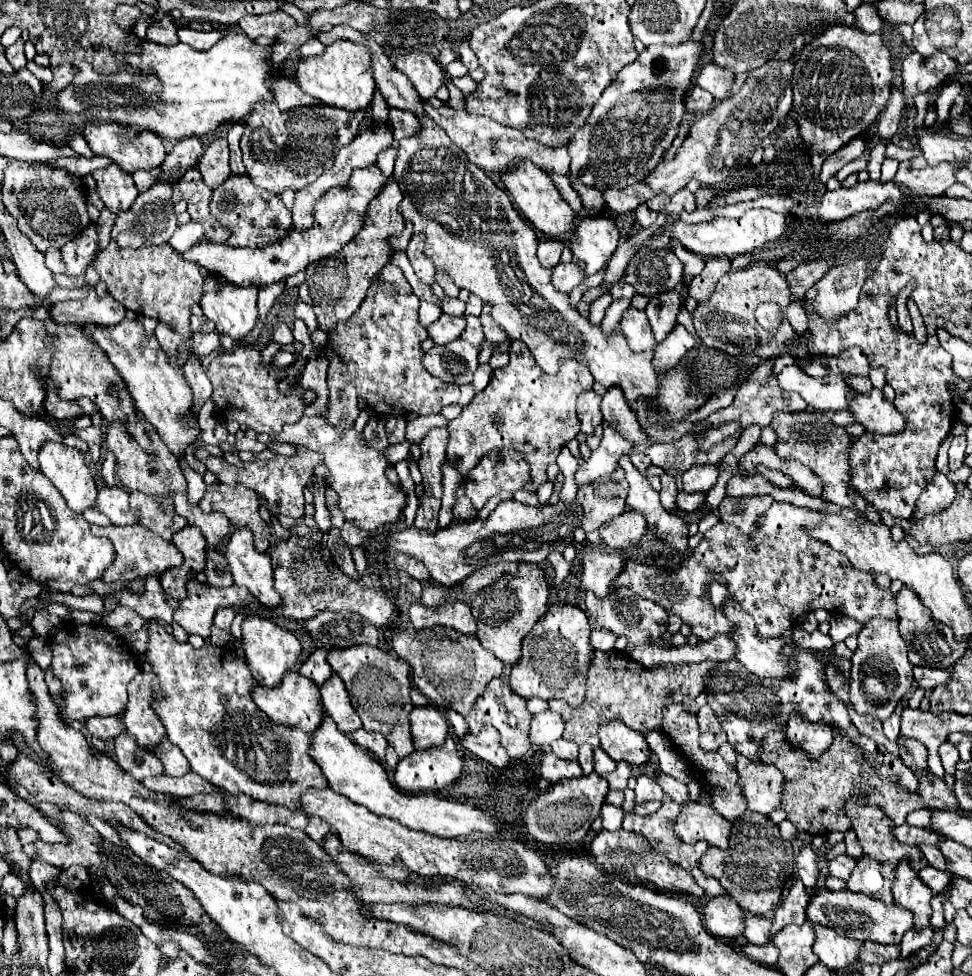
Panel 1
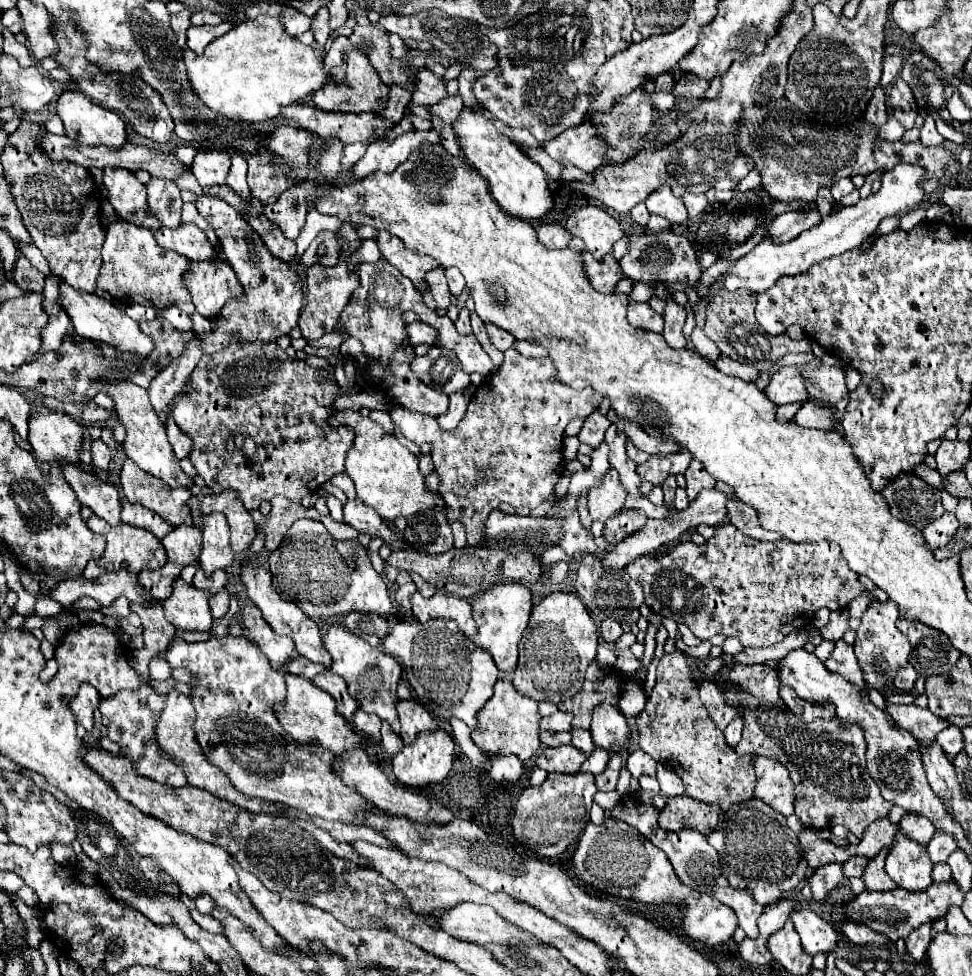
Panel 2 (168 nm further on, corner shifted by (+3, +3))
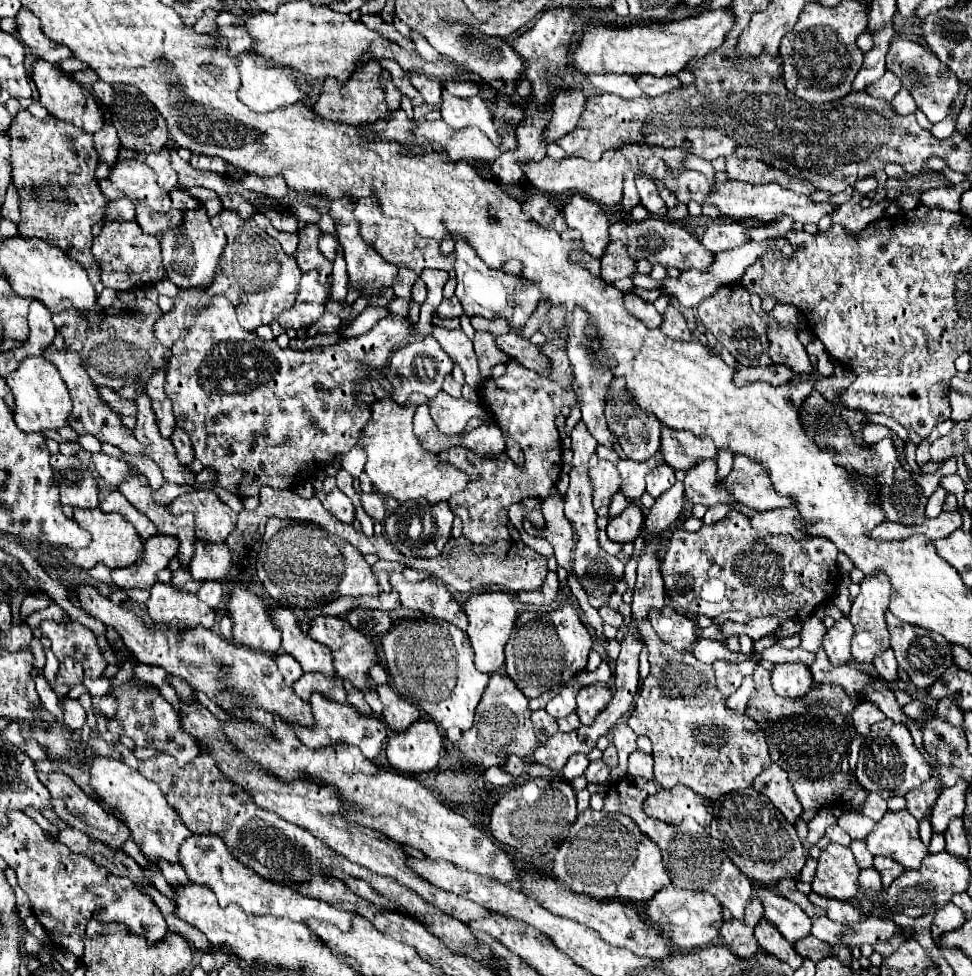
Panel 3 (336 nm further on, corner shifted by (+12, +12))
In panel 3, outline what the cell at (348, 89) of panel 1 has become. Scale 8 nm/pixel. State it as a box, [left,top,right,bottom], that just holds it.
[313,60,389,124]

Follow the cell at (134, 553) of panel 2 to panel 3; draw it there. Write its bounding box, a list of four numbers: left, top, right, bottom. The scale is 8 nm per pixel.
[63,508,143,570]

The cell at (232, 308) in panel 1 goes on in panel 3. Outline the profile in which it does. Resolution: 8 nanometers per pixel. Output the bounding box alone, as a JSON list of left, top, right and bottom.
[159,208,225,288]

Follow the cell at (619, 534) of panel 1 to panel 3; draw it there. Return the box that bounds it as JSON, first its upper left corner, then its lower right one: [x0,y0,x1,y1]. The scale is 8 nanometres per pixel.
[607,504,643,544]

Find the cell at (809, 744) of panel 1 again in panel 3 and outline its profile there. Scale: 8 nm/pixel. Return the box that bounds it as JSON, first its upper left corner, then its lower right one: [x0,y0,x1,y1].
[771,662,815,698]

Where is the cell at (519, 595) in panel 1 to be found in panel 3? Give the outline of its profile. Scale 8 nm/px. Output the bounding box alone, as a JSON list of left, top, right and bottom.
[465,592,517,674]

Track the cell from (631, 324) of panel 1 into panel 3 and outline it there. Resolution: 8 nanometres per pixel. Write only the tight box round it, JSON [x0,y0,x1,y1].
[625,294,663,328]

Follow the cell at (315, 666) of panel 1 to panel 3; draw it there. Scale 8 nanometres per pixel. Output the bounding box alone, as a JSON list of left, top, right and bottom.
[275,654,303,686]

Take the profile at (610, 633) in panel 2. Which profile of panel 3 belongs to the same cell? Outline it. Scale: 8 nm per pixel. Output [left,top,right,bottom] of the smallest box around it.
[599,606,623,628]

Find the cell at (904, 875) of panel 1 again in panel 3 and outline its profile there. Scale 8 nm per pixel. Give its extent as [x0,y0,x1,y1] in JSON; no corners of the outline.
[865,810,929,870]

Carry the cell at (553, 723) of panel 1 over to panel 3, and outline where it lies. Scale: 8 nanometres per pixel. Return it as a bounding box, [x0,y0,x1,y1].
[547,678,579,718]

